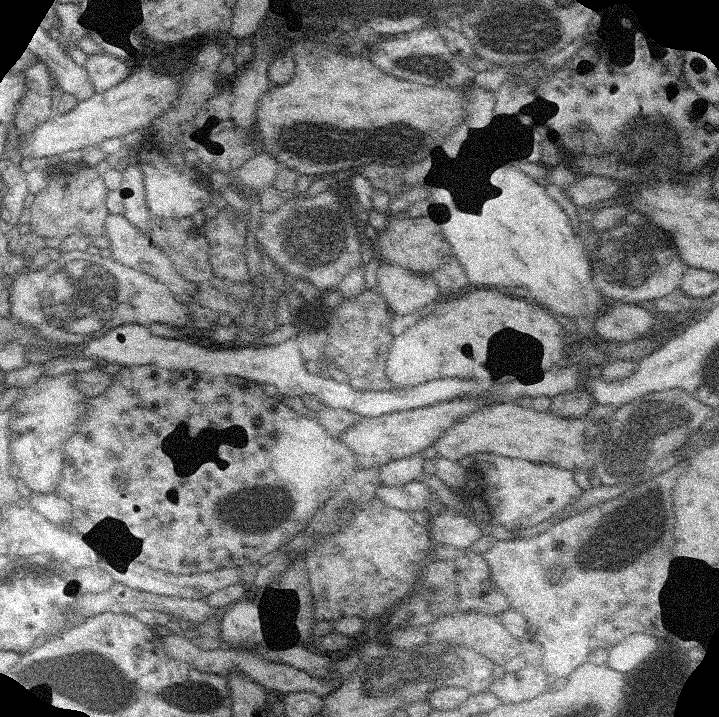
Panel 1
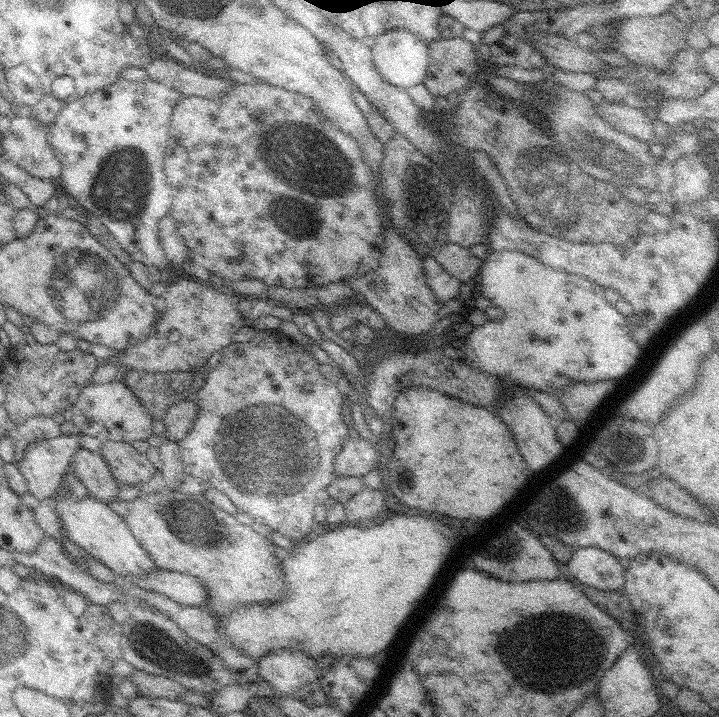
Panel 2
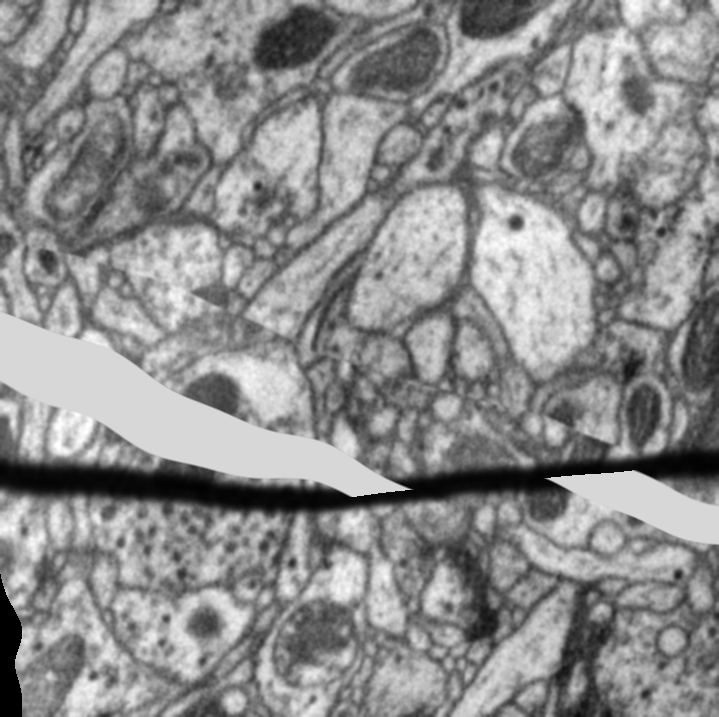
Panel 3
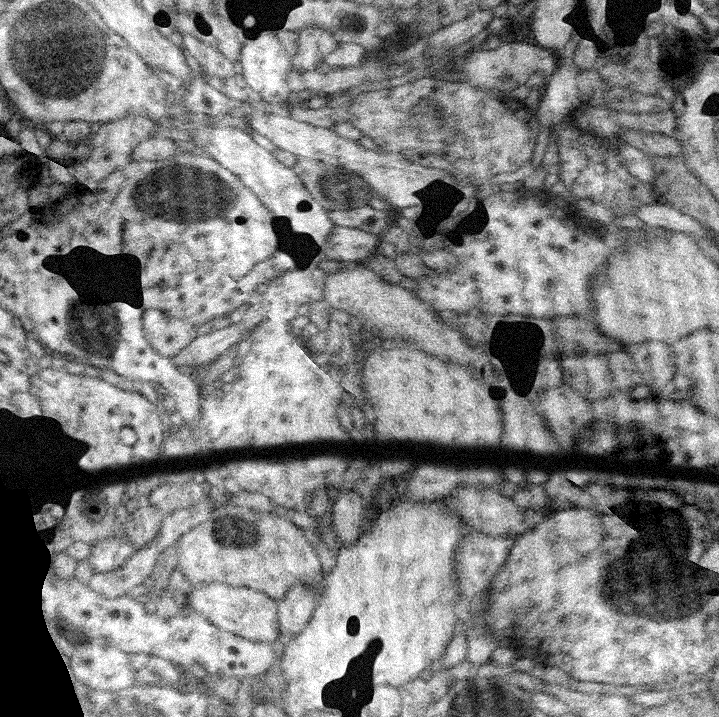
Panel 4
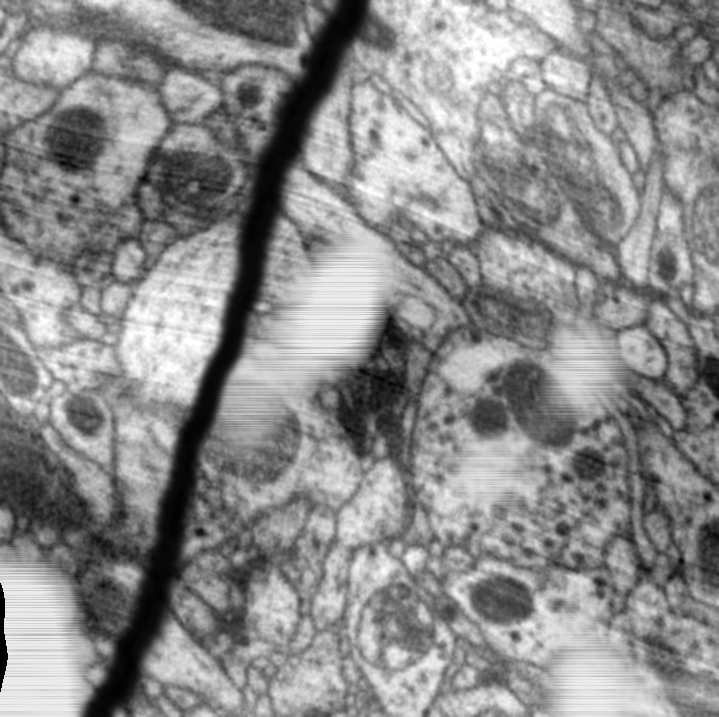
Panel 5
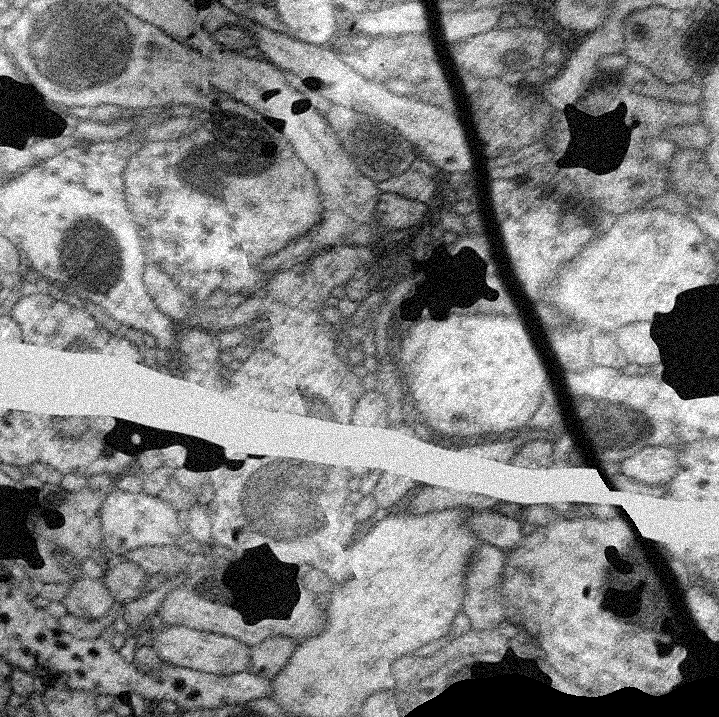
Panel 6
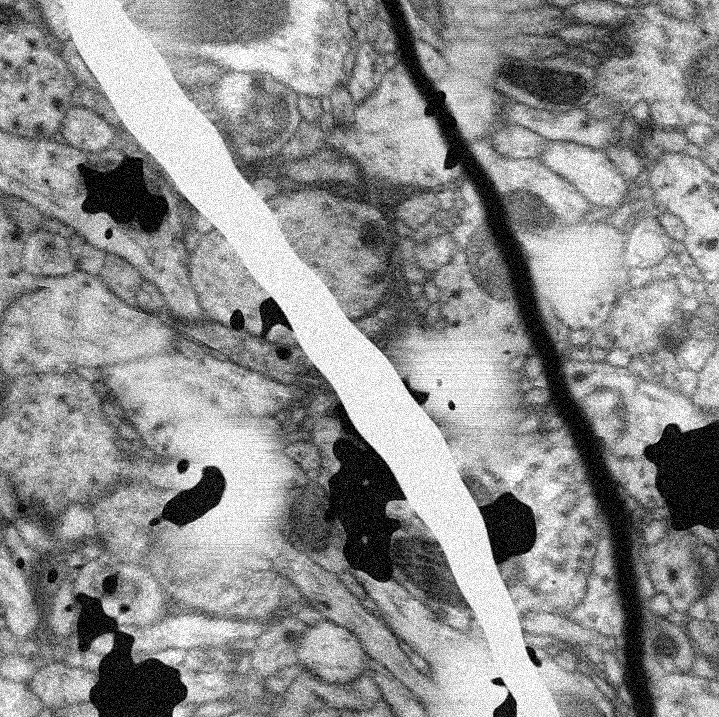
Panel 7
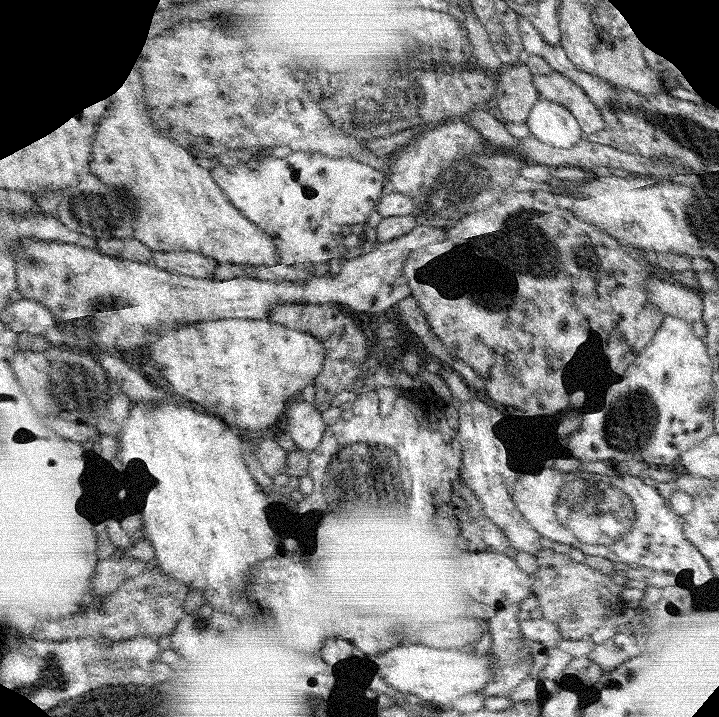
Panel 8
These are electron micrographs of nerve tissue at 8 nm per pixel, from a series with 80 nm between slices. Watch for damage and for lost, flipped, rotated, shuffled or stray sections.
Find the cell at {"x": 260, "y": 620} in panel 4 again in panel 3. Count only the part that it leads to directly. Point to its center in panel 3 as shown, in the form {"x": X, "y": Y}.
{"x": 538, "y": 650}

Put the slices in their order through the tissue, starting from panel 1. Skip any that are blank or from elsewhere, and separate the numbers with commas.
1, 3, 5, 8, 2, 7, 6, 4

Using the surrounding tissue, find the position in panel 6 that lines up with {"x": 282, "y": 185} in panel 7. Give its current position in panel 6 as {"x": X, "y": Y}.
{"x": 536, "y": 420}

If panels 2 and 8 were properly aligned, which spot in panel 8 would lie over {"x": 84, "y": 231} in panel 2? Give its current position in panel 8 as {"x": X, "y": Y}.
{"x": 626, "y": 480}

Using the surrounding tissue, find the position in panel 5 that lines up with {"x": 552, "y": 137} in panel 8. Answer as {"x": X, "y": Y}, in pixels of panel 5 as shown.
{"x": 632, "y": 356}

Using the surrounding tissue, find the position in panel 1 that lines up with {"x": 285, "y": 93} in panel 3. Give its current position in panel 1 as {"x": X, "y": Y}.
{"x": 571, "y": 517}

